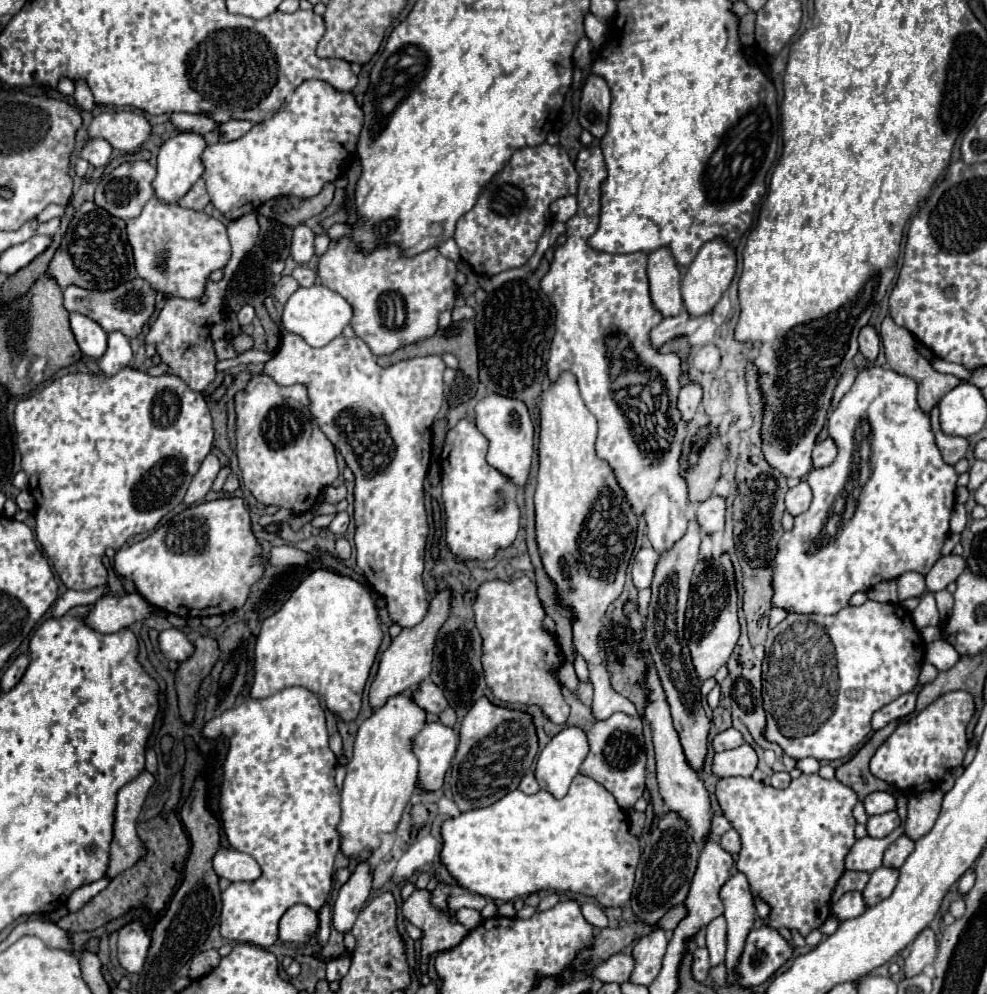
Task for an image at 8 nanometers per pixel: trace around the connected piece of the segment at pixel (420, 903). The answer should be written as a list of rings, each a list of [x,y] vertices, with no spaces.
[[[415,889],[411,897],[403,903],[403,915],[409,923],[423,929],[423,951],[421,951],[421,971],[427,971],[427,959],[431,955],[449,951],[457,947],[463,937],[467,935],[467,929],[461,923],[451,923],[449,915],[433,909],[429,905],[429,891],[427,889]]]

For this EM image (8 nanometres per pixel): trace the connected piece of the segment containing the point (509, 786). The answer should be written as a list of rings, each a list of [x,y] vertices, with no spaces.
[[[487,697],[477,699],[461,721],[461,739],[455,755],[459,777],[449,779],[459,811],[493,805],[509,791],[517,789],[521,777],[531,769],[537,751],[535,723],[529,713],[495,705]]]

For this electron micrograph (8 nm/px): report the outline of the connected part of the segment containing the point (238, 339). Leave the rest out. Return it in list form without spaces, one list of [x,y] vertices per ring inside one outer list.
[[[237,333],[231,341],[233,341],[233,347],[235,347],[237,353],[245,353],[247,349],[253,349],[253,345],[255,345],[253,337],[245,335],[245,333]]]

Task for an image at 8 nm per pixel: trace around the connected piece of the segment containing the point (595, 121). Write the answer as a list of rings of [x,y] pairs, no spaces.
[[[589,75],[579,103],[579,123],[595,139],[603,139],[603,135],[607,133],[609,107],[611,107],[611,93],[607,81],[603,77]]]

